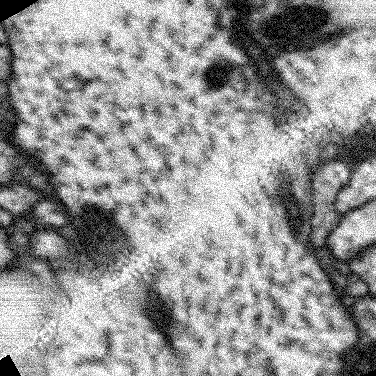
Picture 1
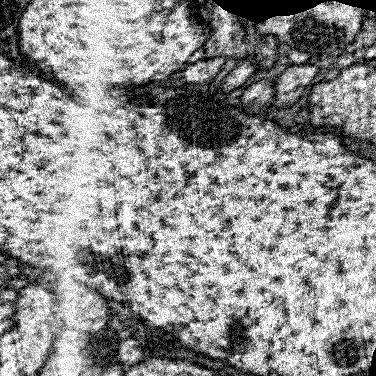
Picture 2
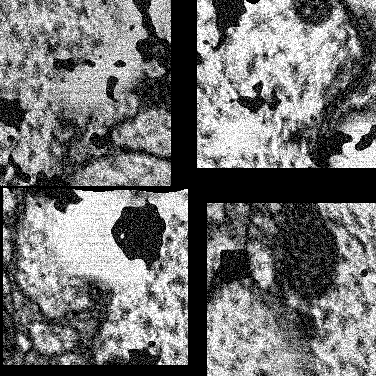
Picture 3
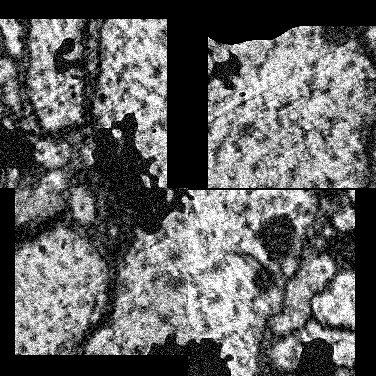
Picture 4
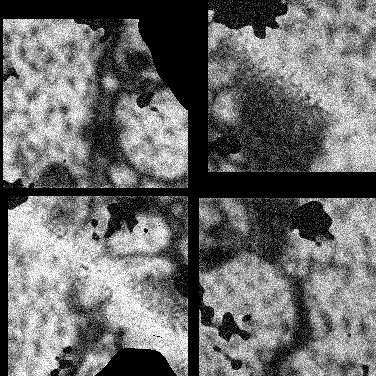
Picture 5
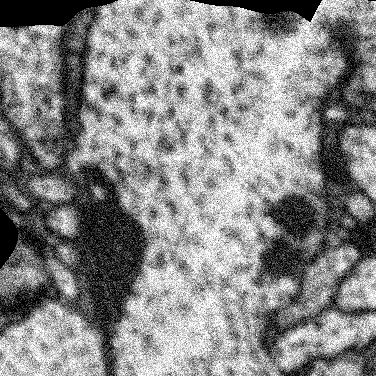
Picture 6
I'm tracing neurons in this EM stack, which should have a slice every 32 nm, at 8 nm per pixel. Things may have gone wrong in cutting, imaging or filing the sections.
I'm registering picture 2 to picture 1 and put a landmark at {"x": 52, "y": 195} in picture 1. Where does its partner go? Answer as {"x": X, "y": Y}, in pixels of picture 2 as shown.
{"x": 266, "y": 112}

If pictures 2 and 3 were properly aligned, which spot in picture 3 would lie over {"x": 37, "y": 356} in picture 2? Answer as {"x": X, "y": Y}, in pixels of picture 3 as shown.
{"x": 150, "y": 161}

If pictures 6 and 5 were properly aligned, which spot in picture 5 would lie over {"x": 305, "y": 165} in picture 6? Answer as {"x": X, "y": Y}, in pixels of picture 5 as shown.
{"x": 76, "y": 130}

